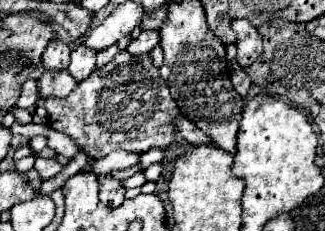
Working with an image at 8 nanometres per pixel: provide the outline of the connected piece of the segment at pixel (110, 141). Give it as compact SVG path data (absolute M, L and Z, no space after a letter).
M120 51L104 69L96 69L80 81L68 97L48 97L44 107L50 117L50 127L76 139L92 159L106 157L116 149L146 153L154 147L168 147L176 131L172 117L180 113L152 57L148 53L132 57L126 51Z

